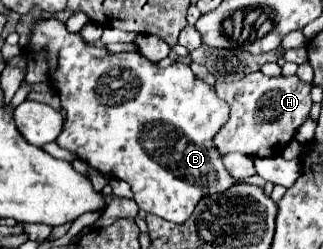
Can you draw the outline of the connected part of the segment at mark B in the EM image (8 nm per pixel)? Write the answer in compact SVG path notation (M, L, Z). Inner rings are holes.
M46 19L46 21L38 21L34 25L34 31L32 31L32 41L28 45L28 51L46 51L48 53L48 65L50 65L50 81L54 85L54 89L58 91L58 97L60 97L60 103L64 107L64 113L66 113L66 123L64 123L64 129L60 133L60 137L56 139L56 143L72 153L76 153L82 161L90 163L94 169L98 169L100 173L108 175L108 177L116 177L116 179L122 179L126 181L130 187L132 187L132 193L134 193L134 201L138 203L138 207L146 213L152 213L152 215L158 215L170 223L184 223L196 209L196 205L200 203L202 197L206 195L214 195L214 193L222 193L226 189L230 189L232 185L240 183L236 181L224 167L222 163L222 155L216 151L214 147L214 135L218 133L218 129L224 127L226 119L230 117L230 107L226 101L218 99L214 87L206 85L204 81L200 81L190 65L186 63L176 63L172 67L166 67L166 69L160 69L156 67L152 61L148 61L144 55L140 53L108 53L104 47L96 47L96 45L86 45L84 39L78 35L78 33L68 33L64 23L56 21L56 19Z

